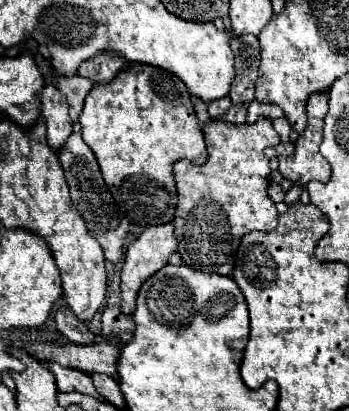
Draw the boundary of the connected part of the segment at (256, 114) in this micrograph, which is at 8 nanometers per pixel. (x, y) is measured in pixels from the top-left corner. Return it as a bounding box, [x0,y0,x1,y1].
[246,102,282,124]

